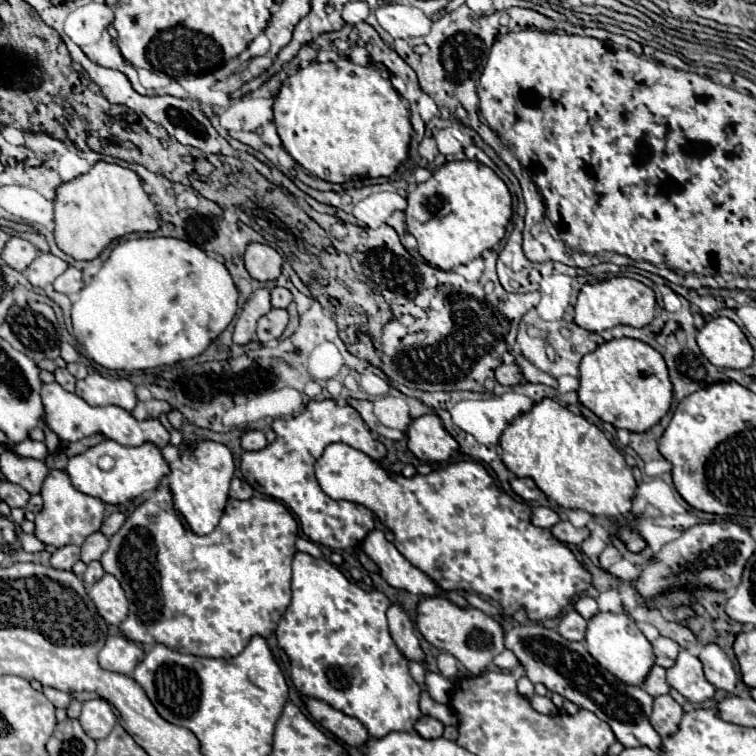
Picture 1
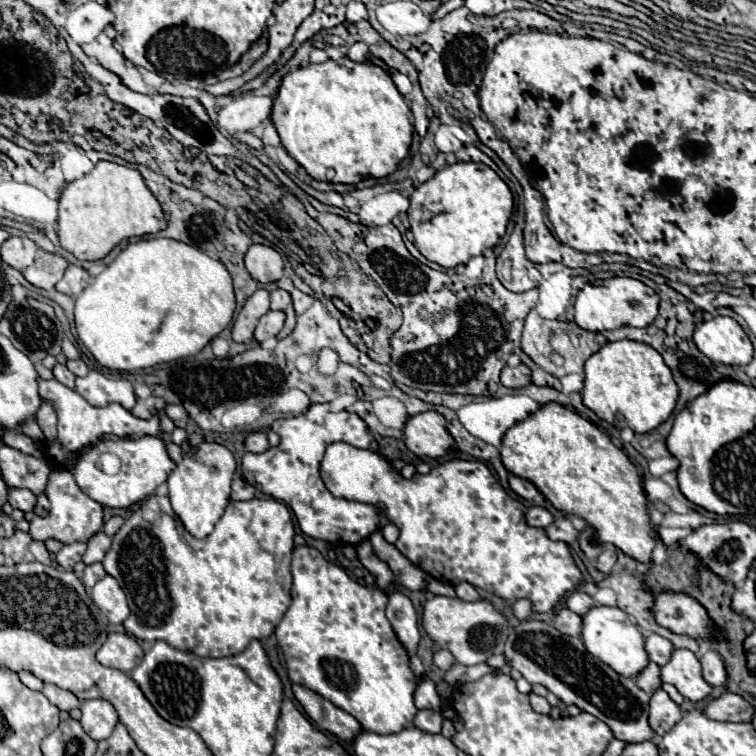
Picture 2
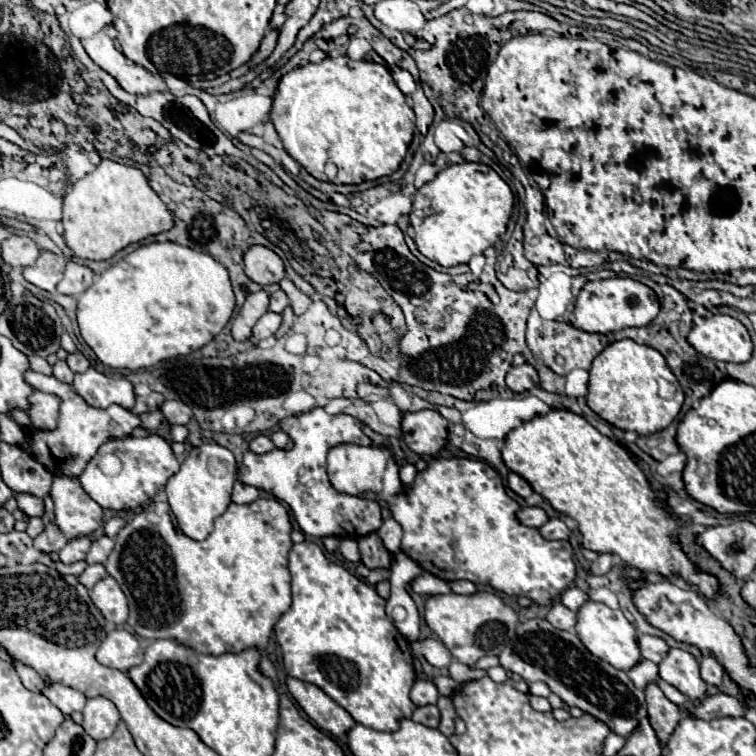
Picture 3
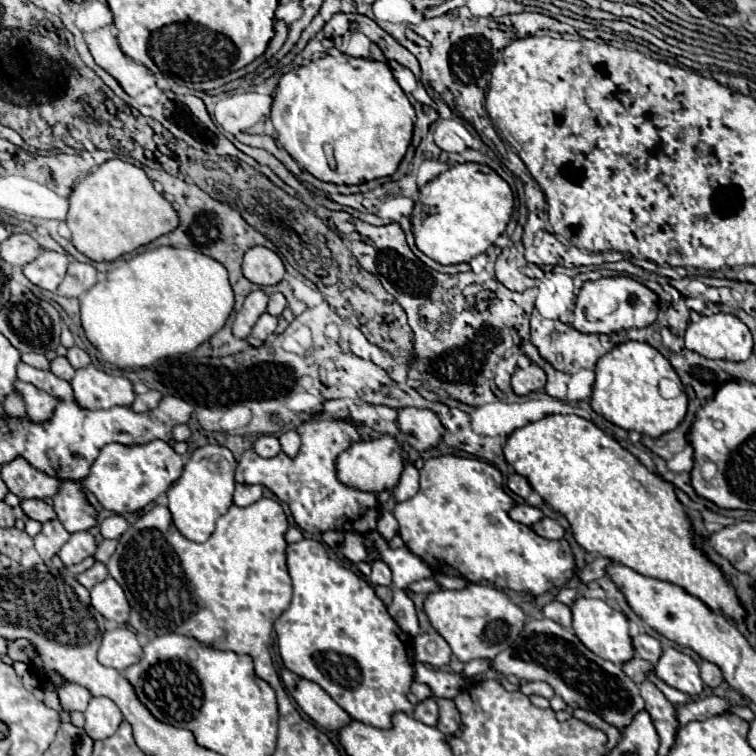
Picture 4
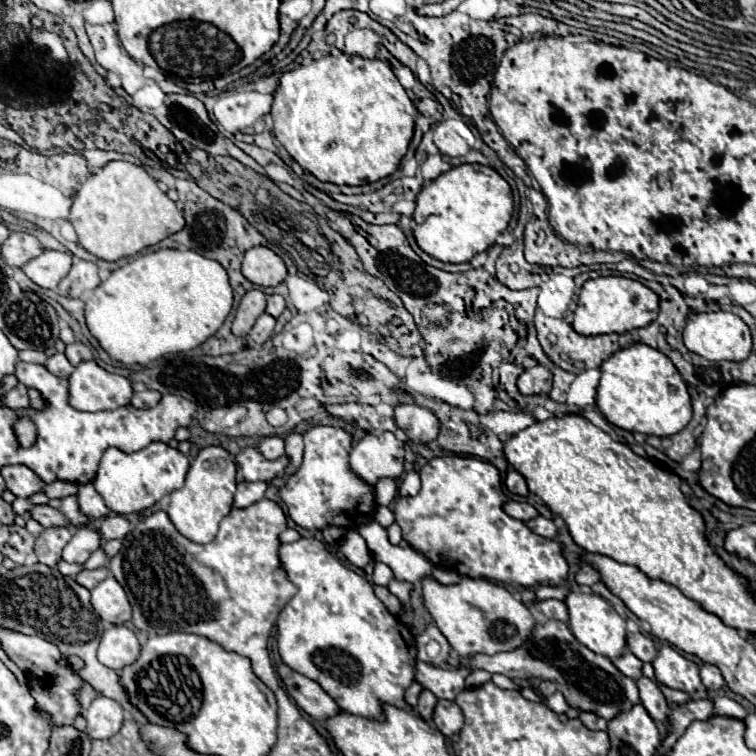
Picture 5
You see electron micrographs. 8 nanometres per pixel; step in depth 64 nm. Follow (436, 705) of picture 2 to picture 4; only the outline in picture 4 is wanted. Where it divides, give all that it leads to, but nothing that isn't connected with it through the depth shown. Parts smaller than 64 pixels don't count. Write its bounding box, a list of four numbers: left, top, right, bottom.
[408,682,432,704]

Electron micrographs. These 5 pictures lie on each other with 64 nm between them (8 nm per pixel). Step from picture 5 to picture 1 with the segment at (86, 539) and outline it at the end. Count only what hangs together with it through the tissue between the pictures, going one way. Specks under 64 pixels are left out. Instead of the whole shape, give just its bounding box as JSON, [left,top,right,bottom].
[50,544,80,570]

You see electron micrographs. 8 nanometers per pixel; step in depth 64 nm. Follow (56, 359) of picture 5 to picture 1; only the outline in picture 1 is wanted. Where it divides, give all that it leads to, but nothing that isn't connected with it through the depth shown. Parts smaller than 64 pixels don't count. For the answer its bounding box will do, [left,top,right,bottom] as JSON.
[54,368,76,392]

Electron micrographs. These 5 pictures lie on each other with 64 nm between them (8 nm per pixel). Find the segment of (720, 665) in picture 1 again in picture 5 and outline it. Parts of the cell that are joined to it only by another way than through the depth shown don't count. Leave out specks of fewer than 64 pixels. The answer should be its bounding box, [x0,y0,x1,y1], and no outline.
[700,664,724,690]

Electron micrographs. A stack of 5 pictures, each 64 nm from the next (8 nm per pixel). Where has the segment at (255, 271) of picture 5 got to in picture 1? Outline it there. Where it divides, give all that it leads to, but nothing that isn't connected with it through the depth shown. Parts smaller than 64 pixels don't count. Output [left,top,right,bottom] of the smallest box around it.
[244,244,282,282]

